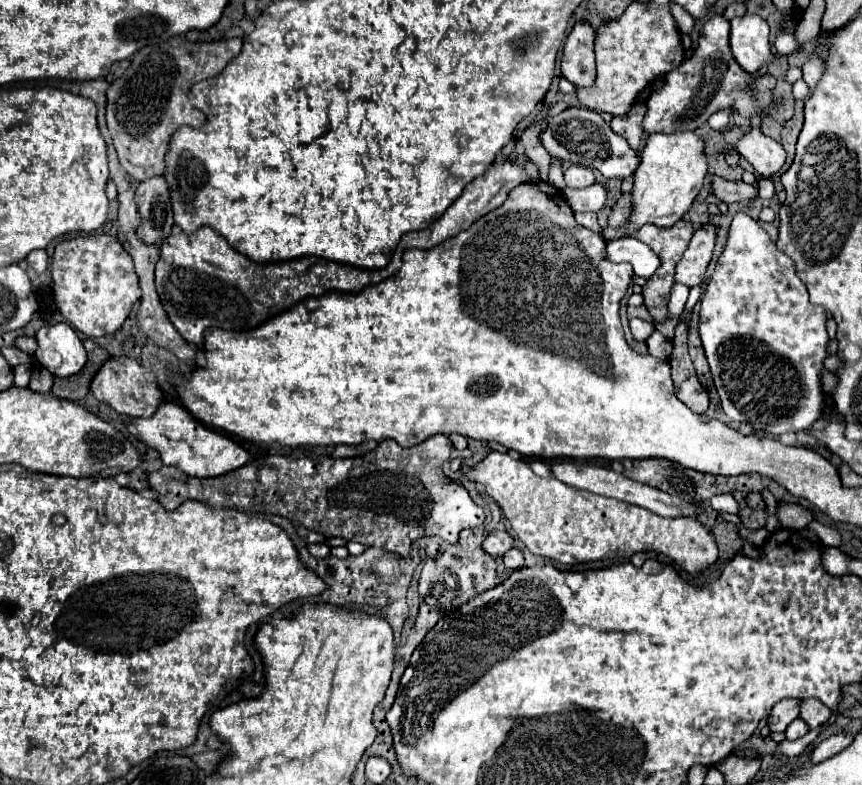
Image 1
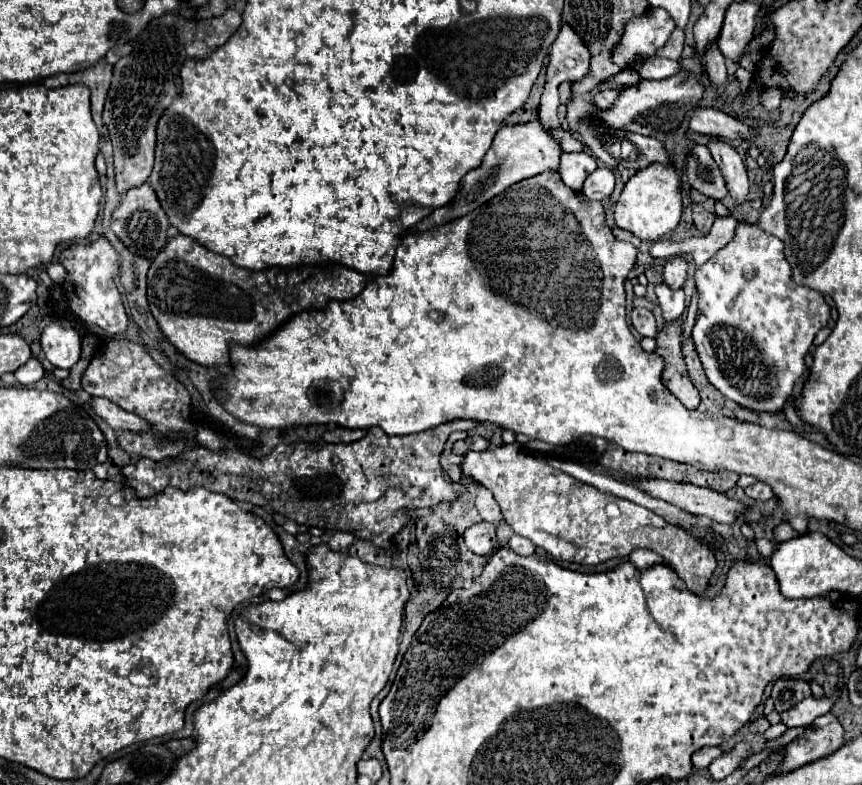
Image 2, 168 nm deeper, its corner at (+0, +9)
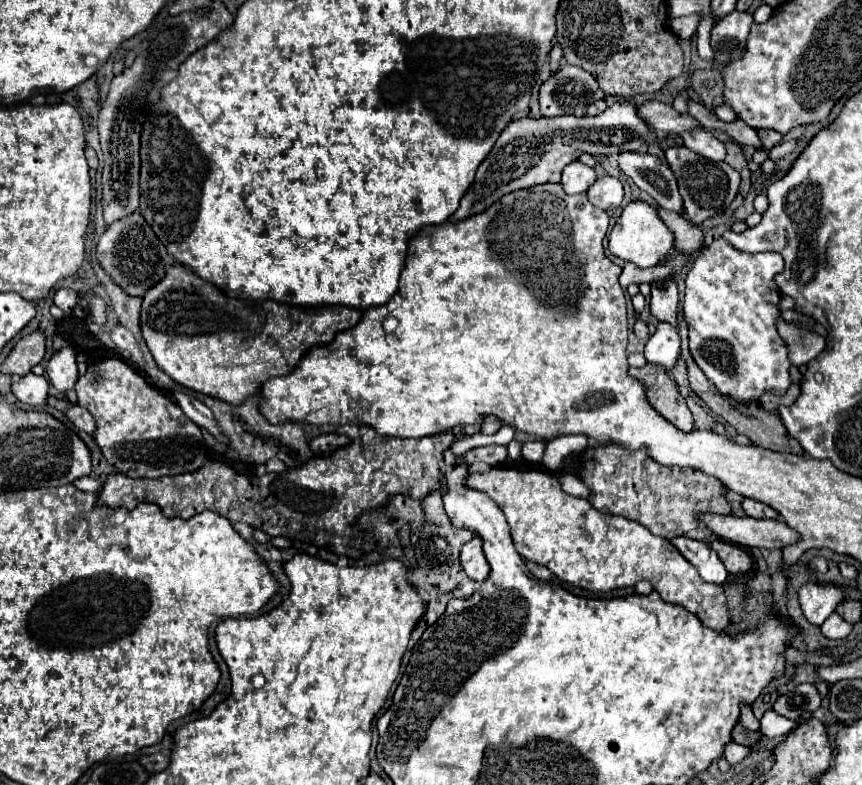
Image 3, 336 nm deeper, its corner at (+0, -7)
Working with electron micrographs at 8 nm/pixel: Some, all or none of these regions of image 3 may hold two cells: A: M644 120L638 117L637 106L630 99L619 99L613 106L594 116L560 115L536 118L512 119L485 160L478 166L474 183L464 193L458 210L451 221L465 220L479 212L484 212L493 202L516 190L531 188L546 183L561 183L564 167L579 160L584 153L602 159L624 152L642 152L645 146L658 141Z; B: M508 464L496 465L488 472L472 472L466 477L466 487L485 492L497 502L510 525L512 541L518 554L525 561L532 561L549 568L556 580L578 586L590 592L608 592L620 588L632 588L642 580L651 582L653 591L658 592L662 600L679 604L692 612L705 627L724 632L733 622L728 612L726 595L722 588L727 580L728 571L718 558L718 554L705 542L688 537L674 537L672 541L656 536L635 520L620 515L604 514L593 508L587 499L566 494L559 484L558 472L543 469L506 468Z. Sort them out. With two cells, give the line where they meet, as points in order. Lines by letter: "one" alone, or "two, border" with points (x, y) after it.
A: one
B: two, border (671, 541), (679, 553), (703, 579), (721, 585)

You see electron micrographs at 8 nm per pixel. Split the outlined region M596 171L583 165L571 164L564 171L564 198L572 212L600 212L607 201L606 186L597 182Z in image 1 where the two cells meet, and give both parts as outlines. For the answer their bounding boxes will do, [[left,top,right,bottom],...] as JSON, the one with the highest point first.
[[564,164,597,189],[562,182,607,212]]

